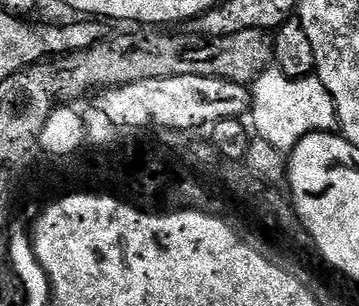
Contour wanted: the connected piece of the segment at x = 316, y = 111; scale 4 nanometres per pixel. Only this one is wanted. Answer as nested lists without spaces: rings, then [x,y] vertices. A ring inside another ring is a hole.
[[[270,66],[254,81],[250,91],[251,127],[259,139],[270,142],[270,146],[278,146],[280,152],[291,153],[296,143],[306,138],[306,134],[337,131],[340,119],[336,113],[334,98],[330,98],[330,90],[322,86],[315,74],[295,80],[282,74],[280,68]]]

